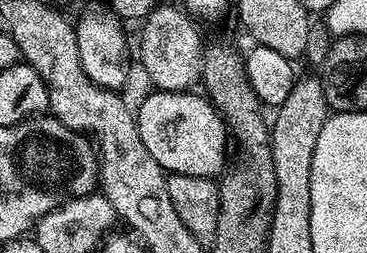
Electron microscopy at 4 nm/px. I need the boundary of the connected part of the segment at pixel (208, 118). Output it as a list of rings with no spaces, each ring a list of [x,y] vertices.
[[[151,92],[134,113],[138,135],[142,135],[146,151],[150,151],[150,155],[154,155],[154,159],[158,159],[158,163],[169,174],[182,173],[215,178],[226,165],[226,126],[207,96],[192,92]]]

